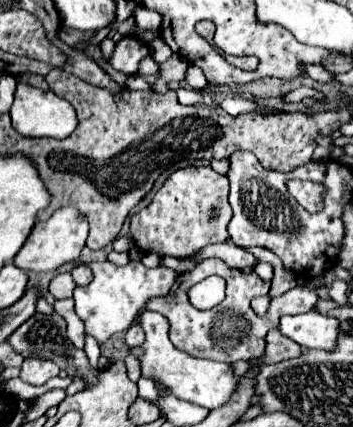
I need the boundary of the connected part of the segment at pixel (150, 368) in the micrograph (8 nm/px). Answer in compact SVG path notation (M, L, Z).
M143 311L141 327L145 331L145 343L131 349L129 353L141 361L141 375L143 377L147 377L155 383L161 383L169 393L177 395L179 399L185 399L185 401L195 403L205 409L217 409L229 401L229 397L233 395L233 391L237 387L237 377L233 377L233 371L227 363L197 359L197 357L187 355L185 351L175 349L167 337L169 321L159 313Z

